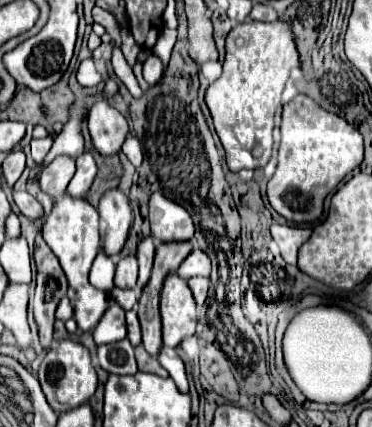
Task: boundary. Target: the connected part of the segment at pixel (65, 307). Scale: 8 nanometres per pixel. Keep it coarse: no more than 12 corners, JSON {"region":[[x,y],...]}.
{"region":[[67,297],[59,301],[55,317],[67,321],[73,317],[73,307]]}

